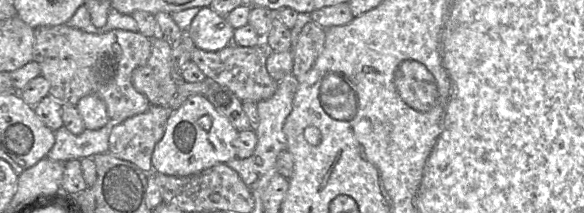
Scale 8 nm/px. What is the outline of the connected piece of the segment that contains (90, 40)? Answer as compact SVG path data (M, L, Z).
M67 24L57 26L41 26L34 29L35 29L35 37L34 37L33 60L39 64L41 68L41 75L50 84L49 96L58 101L61 105L76 106L76 104L82 97L86 95L96 95L105 103L108 120L113 121L114 126L130 117L145 112L150 107L151 104L149 100L134 88L132 84L132 73L137 67L144 65L147 62L148 58L150 57L152 51L151 39L142 35L139 31L131 32L126 30L115 29L104 34L91 34L84 32L78 28L70 27Z

